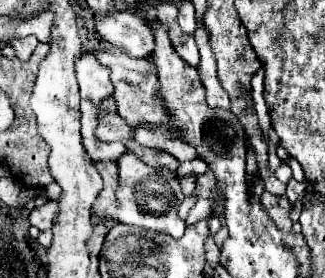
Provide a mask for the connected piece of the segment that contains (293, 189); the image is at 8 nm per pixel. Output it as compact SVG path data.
M290 179L290 181L288 181L288 189L286 189L286 197L288 197L292 203L296 203L296 199L304 193L304 189L306 189L304 183L300 183L300 181L296 181L296 179Z

